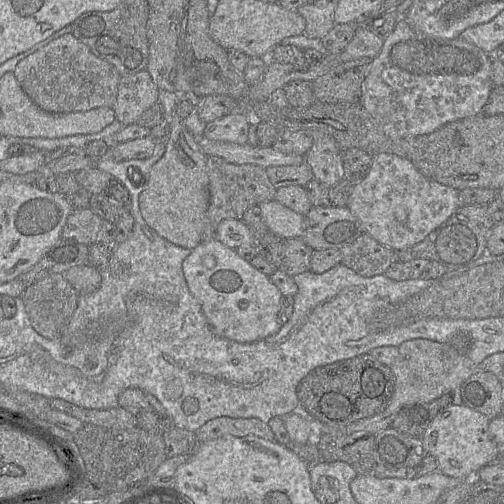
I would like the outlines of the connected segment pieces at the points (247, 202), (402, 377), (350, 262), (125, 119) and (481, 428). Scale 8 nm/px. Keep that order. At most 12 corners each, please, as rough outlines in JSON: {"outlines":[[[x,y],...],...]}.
{"outlines":[[[207,156],[203,241],[225,219],[275,200],[266,169]],[[403,342],[395,389],[380,413],[345,427],[311,419],[323,435],[376,435],[407,406],[453,393],[479,370],[447,343]],[[368,234],[341,249],[341,263],[381,275],[397,252]],[[147,69],[121,76],[114,105],[123,126],[158,102]],[[451,404],[421,436],[438,470],[473,479],[501,448],[488,417]]]}

